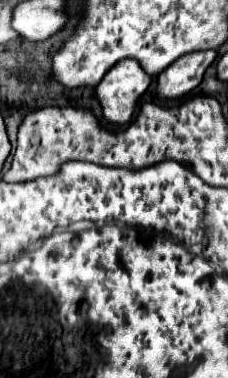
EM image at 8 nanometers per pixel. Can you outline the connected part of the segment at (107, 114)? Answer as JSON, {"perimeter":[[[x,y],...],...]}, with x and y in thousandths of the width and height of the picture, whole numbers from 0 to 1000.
{"perimeter":[[[588,156],[509,167],[509,177],[491,177],[421,230],[421,262],[447,283],[456,315],[491,331],[553,331],[658,214],[667,209],[614,188],[614,172]]]}

